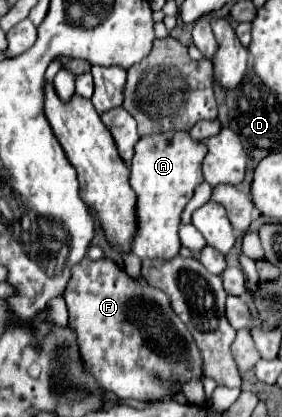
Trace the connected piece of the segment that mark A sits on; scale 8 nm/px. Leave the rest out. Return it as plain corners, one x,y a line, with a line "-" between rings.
167,131
161,135
141,137
131,159
131,185
137,193
137,235
133,239
133,255
139,259
171,259
179,253
177,235
179,217
187,201
193,197
197,183
203,183
201,161
207,147
195,141
189,131

